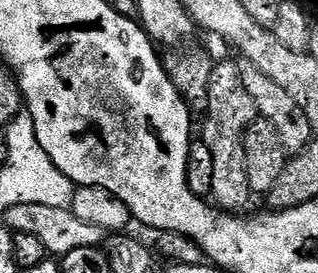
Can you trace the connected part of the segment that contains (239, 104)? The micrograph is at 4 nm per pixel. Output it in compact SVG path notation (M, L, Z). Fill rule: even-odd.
M214 62L212 76L208 76L208 92L206 93L206 123L202 126L200 141L208 144L208 152L212 152L212 192L210 198L213 205L222 212L242 212L252 199L250 181L248 180L248 164L244 152L246 130L253 122L259 121L258 109L251 94L244 88L244 80L240 77L238 62Z

